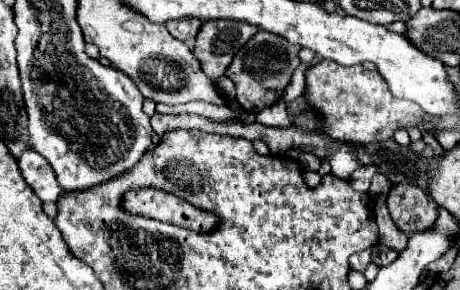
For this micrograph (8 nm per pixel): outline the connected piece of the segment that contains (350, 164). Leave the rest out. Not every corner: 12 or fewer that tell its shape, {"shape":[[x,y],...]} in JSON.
{"shape":[[334,146],[328,162],[330,174],[348,180],[358,168],[352,146]]}

